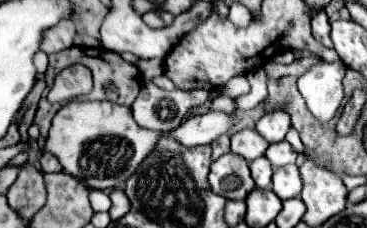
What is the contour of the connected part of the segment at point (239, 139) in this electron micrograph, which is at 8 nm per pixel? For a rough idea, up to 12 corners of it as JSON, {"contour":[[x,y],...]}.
{"contour":[[253,129],[231,137],[231,151],[255,161],[269,143]]}

